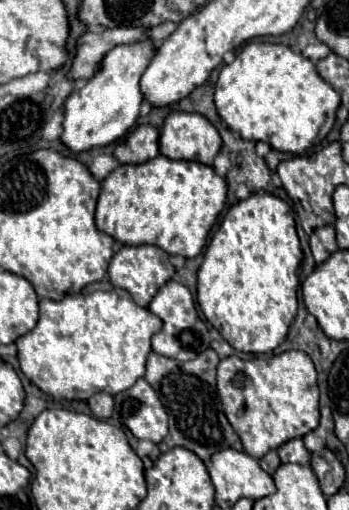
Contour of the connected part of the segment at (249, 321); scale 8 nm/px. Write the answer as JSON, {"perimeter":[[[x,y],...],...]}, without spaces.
{"perimeter":[[[253,193],[249,199],[235,203],[223,217],[219,231],[211,237],[203,263],[199,267],[197,303],[205,319],[221,331],[225,341],[245,353],[269,353],[285,341],[289,325],[297,315],[297,285],[303,251],[295,233],[291,207],[271,193]]]}

